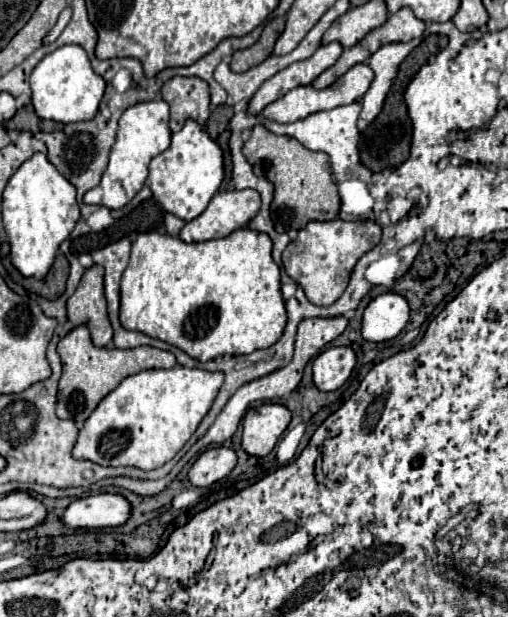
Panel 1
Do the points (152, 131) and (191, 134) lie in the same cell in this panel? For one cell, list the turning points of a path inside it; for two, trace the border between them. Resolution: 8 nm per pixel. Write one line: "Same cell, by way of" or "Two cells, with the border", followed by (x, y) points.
Two cells, with the border (147, 184), (149, 164), (155, 156), (169, 149), (172, 133)

